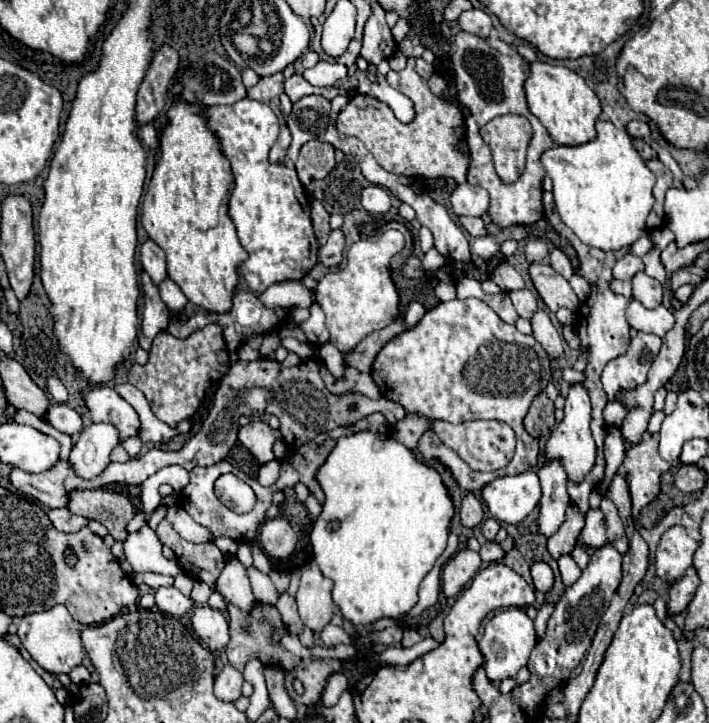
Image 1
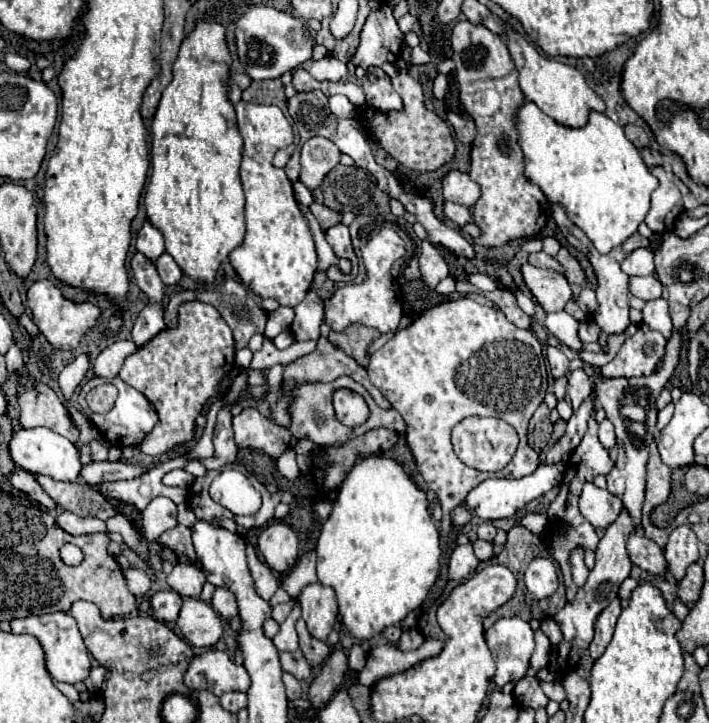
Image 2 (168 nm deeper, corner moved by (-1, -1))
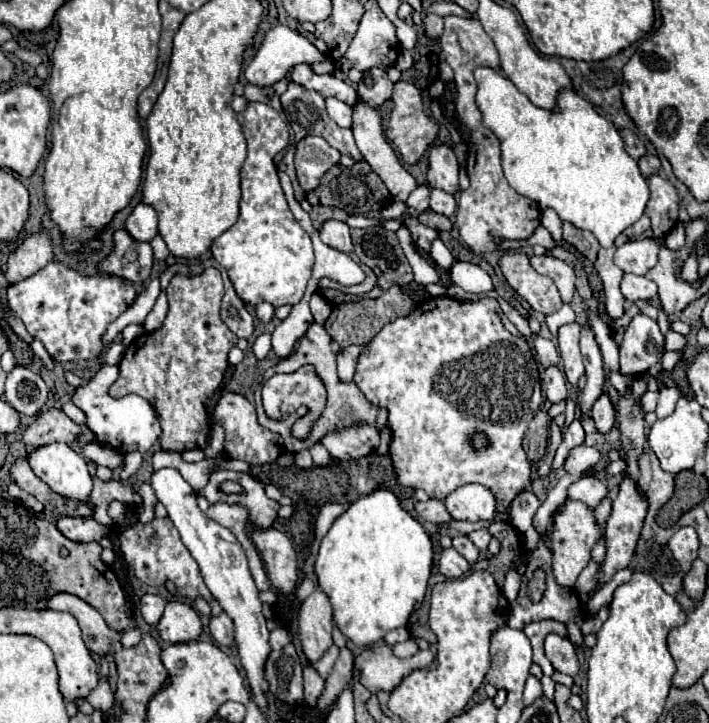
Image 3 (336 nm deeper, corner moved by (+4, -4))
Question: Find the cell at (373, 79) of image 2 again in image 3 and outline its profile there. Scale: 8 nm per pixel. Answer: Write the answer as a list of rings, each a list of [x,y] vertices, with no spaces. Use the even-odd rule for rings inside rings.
[[[370,68],[358,82],[358,96],[372,108],[380,108],[392,96],[392,82],[380,68]]]

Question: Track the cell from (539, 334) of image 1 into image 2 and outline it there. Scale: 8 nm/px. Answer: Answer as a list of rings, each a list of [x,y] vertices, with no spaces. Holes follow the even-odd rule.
[[[549,345],[549,347],[547,347],[547,359],[549,359],[551,373],[553,373],[555,379],[561,377],[561,375],[565,375],[565,371],[567,371],[567,367],[569,367],[569,359],[567,359],[565,353],[561,353],[561,349]]]

